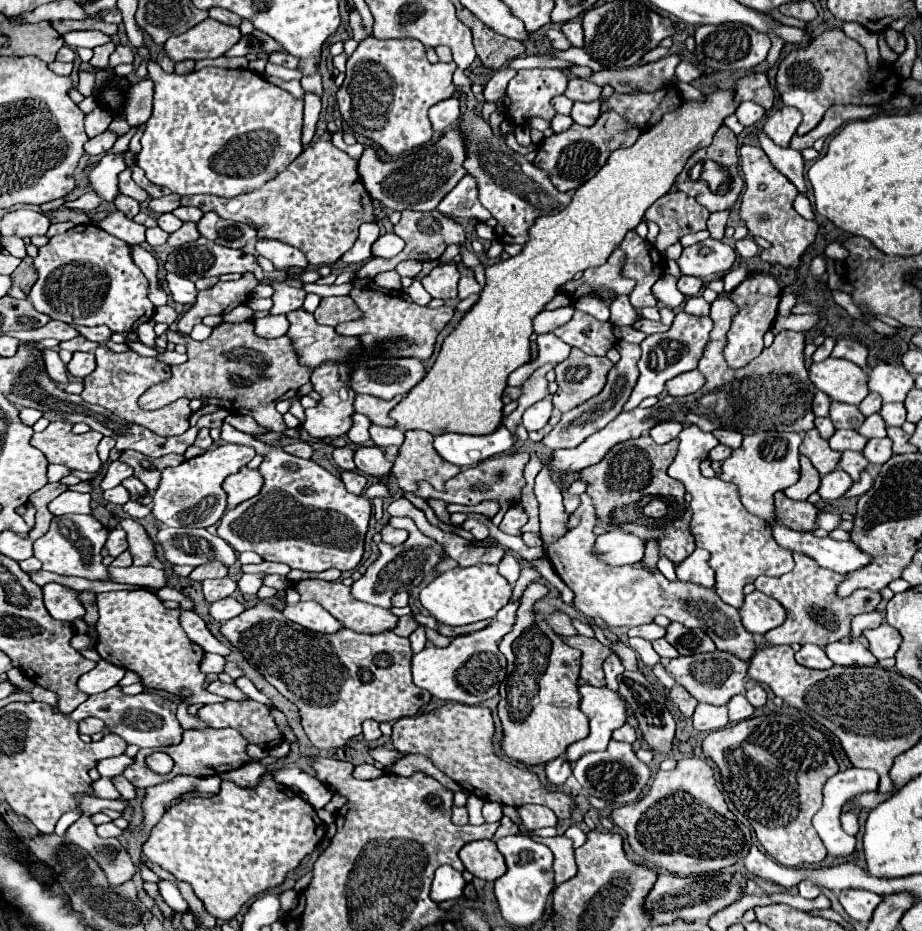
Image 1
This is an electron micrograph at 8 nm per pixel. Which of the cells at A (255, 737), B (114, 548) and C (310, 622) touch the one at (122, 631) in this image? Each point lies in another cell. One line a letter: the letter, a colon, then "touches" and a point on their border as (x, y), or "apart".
A: touches (200, 719)
B: apart
C: apart

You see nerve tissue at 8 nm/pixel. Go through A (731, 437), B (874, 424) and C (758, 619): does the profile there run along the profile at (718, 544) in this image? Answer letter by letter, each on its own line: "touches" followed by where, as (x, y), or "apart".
A: touches (716, 437)
B: apart
C: touches (743, 601)

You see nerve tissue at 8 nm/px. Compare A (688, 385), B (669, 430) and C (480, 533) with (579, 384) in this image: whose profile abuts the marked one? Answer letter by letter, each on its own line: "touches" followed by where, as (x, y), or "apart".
A: apart
B: apart
C: apart

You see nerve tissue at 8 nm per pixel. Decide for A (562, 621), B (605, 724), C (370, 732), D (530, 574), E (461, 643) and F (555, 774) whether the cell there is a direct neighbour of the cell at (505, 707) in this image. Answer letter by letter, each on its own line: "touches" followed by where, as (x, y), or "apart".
A: touches (552, 628)
B: touches (586, 716)
C: apart
D: touches (526, 586)
E: touches (502, 652)
F: touches (556, 757)

